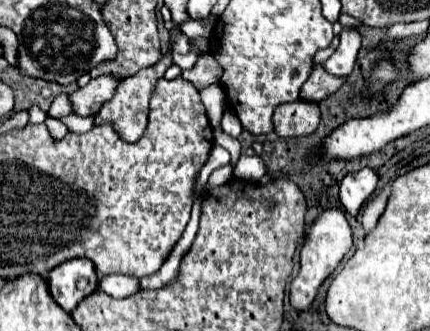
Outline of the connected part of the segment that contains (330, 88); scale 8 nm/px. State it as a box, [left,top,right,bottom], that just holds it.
[300,64,346,102]

